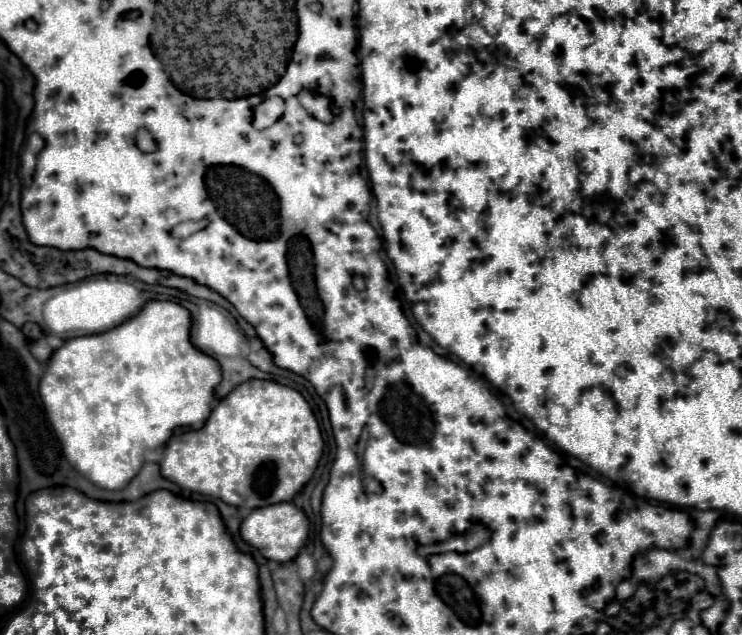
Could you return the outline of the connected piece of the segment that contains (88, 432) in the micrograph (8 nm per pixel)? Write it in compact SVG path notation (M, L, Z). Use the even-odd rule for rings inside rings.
M151 301L151 303L147 303L135 315L135 319L129 319L129 321L121 323L119 327L115 327L115 329L111 329L107 333L97 333L97 335L85 335L85 337L67 339L63 343L63 347L59 347L51 355L49 365L47 365L47 371L45 371L45 375L41 377L41 383L39 383L39 395L41 395L41 401L45 405L45 413L49 417L49 423L53 425L55 435L61 441L61 447L63 447L63 453L65 453L67 461L79 473L83 473L85 479L89 479L97 487L109 489L109 491L117 491L117 489L123 489L139 473L139 469L143 465L143 453L149 451L149 449L163 447L167 443L167 437L171 437L171 433L173 433L175 427L187 425L187 427L199 429L199 425L203 425L203 421L207 419L207 413L211 413L211 405L209 403L213 401L213 389L219 385L219 381L221 381L219 363L213 357L209 357L205 353L199 353L189 343L189 311L183 309L177 303L171 303L171 301Z

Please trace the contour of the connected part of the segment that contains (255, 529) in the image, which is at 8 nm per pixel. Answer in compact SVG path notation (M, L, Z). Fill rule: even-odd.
M277 503L277 505L267 505L263 509L253 509L239 527L241 539L245 543L255 547L265 559L277 563L285 563L297 557L299 549L305 545L307 531L309 531L309 521L305 513L293 503Z

